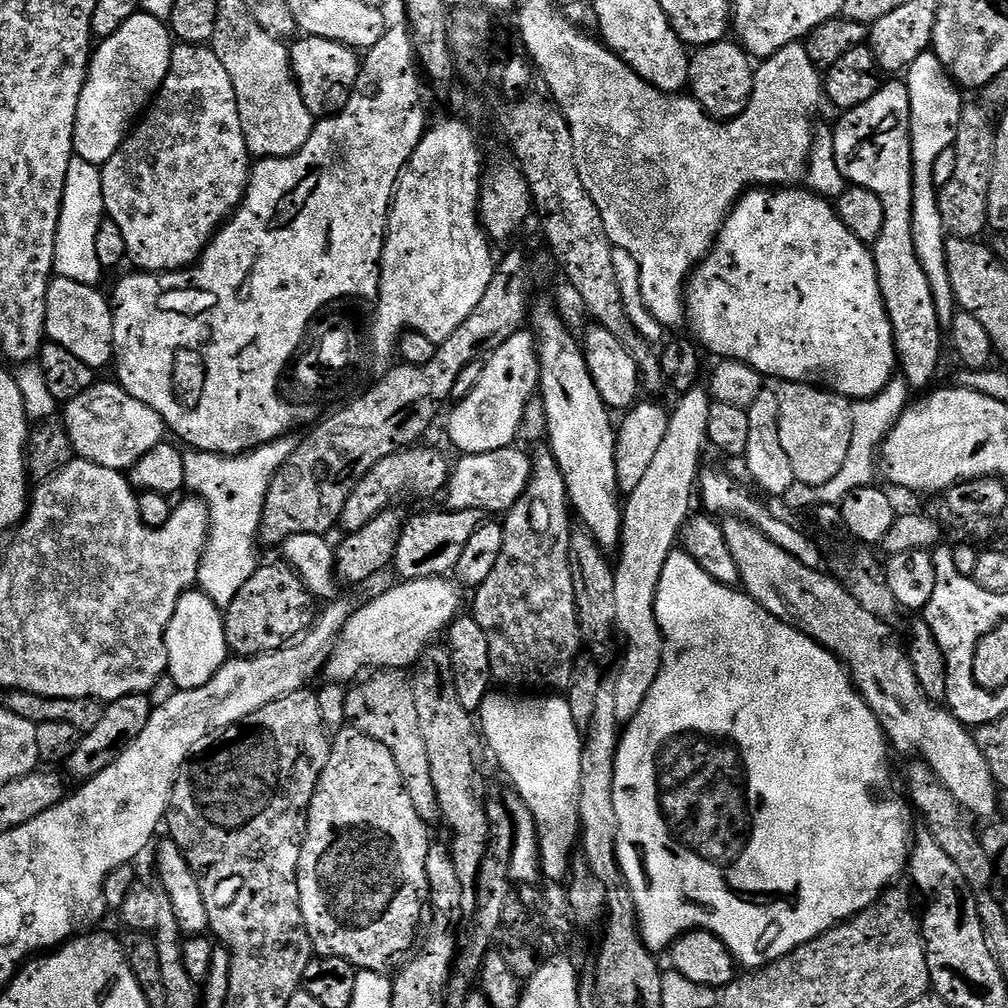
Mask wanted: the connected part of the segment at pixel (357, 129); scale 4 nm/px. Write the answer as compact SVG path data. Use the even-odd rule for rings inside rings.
M394 23L382 34L378 44L367 51L363 59L360 75L355 77L352 96L339 112L313 127L310 138L300 151L286 158L257 159L251 165L248 178L248 189L244 191L244 200L240 207L228 217L220 231L212 237L199 260L192 265L190 271L161 272L159 274L135 274L128 276L116 288L114 296L114 315L112 318L112 347L114 349L114 369L120 377L118 383L124 391L129 392L138 402L150 406L163 417L165 425L172 428L188 443L189 449L198 452L214 452L217 456L239 456L246 452L254 452L272 440L289 435L288 432L296 424L298 409L287 405L278 391L281 384L278 378L280 364L288 360L288 352L292 352L292 344L300 340L300 332L304 332L304 320L320 308L328 300L328 296L340 296L351 292L372 292L380 287L380 259L384 256L384 238L388 235L388 214L392 211L392 201L400 183L401 175L414 150L424 137L424 96L420 93L422 76L418 71L416 51L412 45L411 31L403 23Z

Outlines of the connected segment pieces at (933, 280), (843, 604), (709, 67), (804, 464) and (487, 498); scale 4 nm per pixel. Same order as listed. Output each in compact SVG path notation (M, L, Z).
M929 50L906 70L908 97L912 103L912 233L922 270L930 282L936 313L941 325L951 325L958 311L954 290L950 286L950 274L946 270L946 231L940 213L940 197L934 182L934 162L942 150L953 147L956 142L956 128L960 125L962 107L961 89L946 71L946 66L935 51Z
M728 518L723 521L722 527L726 546L730 546L730 554L734 554L734 562L738 566L748 595L757 600L771 616L799 628L816 643L846 662L847 671L858 685L860 695L883 721L882 728L891 747L893 744L900 752L917 752L920 755L917 757L927 764L928 769L939 778L941 786L952 795L954 802L958 802L960 809L969 817L977 816L980 820L988 820L992 815L995 817L998 812L998 785L982 750L978 750L975 735L965 724L956 720L947 707L927 698L926 692L919 685L909 653L896 645L896 640L888 629L891 627L885 621L874 618L874 614L862 610L862 606L858 606L858 602L844 589L839 579L831 580L830 577L823 576L823 571L808 569L786 550L768 540L755 525L743 519Z
M722 39L716 44L705 44L697 51L700 53L697 56L695 53L690 60L691 95L709 116L721 122L730 121L748 109L748 100L752 97L752 78L754 75L754 64L751 64L753 61L750 59L749 53L739 43L736 43L737 45L728 43L727 39Z
M784 382L779 387L776 397L780 407L778 434L782 442L782 450L786 450L786 458L790 458L790 466L796 475L796 483L820 487L830 482L846 463L852 436L853 405L845 397L838 396L835 392L827 391L819 386Z
M513 446L510 448L503 448L502 450L494 450L493 452L483 452L482 454L464 454L459 458L460 461L455 461L454 467L451 469L449 478L448 478L448 486L446 489L446 497L448 496L448 504L447 507L452 510L470 510L471 508L475 508L479 510L481 513L487 514L487 512L500 512L499 514L507 513L508 509L513 508L514 505L518 502L518 498L521 494L526 490L526 486L528 485L528 479L532 476L532 460L530 456L527 456L524 452L519 452L519 447Z

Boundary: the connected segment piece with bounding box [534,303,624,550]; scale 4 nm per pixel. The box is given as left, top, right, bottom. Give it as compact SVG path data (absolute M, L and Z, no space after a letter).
M537 303L534 308L534 324L536 320L534 336L538 341L540 354L540 386L538 392L541 397L544 395L546 411L552 412L556 408L556 413L548 420L548 434L552 438L550 451L564 475L564 485L568 491L571 511L578 517L579 523L581 520L585 524L583 527L587 529L602 549L609 550L612 547L615 549L622 540L624 513L622 500L616 487L616 428L614 427L614 420L612 424L611 418L608 417L610 409L595 388L577 337L564 324L559 311L554 310L552 304L551 306L539 304Z

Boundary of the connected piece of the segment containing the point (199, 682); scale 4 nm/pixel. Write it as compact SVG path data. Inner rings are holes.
M189 590L182 594L164 631L164 651L170 663L170 677L177 689L206 686L214 674L230 659L228 639L224 633L221 609L203 590Z

